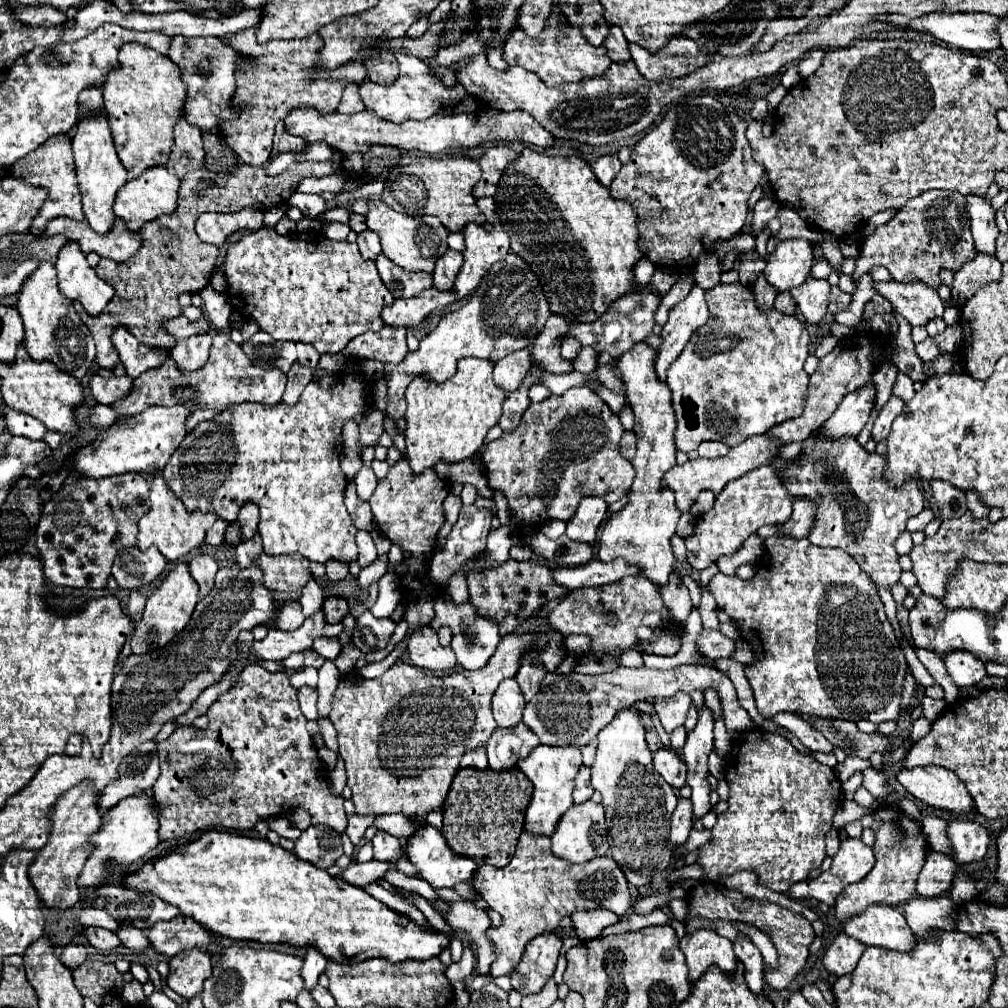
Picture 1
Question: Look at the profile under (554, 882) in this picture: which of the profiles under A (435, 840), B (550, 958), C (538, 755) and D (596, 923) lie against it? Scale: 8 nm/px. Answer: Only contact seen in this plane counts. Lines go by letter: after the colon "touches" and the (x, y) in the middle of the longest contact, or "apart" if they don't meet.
A: touches (473, 874)
B: touches (525, 946)
C: touches (535, 836)
D: touches (597, 908)

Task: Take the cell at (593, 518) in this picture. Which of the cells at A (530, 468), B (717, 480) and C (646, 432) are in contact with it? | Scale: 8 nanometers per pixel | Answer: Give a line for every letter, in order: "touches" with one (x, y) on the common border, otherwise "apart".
A: touches (584, 499)
B: apart
C: touches (600, 528)

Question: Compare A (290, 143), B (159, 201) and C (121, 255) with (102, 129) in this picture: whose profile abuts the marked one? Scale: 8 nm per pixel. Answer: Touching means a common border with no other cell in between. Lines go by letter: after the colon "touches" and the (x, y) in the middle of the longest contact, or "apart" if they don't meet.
A: apart
B: touches (116, 196)
C: touches (96, 231)

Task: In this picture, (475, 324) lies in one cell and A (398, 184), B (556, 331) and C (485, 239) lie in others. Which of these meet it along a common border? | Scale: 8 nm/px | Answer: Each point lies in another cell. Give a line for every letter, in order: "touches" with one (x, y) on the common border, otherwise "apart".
A: apart
B: touches (541, 331)
C: touches (487, 273)

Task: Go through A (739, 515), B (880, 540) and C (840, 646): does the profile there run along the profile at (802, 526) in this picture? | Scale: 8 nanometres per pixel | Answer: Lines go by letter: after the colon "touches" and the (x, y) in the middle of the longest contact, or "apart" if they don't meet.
A: touches (790, 515)
B: touches (814, 512)
C: touches (796, 538)

